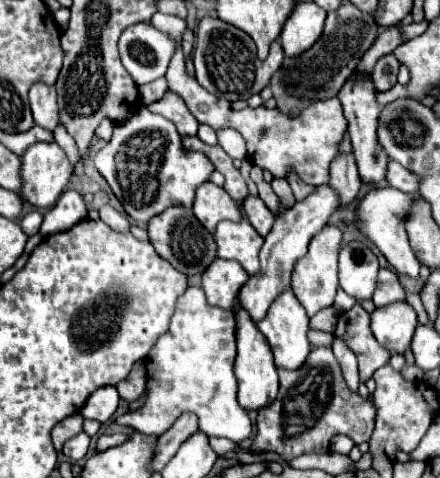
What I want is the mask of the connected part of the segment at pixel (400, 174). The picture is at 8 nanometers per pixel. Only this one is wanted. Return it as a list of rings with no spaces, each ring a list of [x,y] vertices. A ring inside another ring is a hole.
[[[391,161],[387,171],[387,183],[403,193],[417,195],[419,193],[419,177],[413,171],[407,171],[401,163]]]

